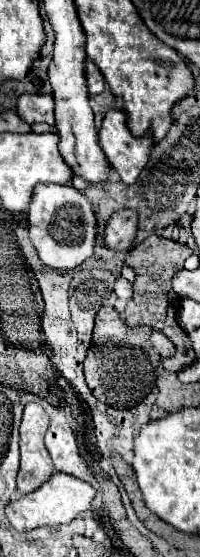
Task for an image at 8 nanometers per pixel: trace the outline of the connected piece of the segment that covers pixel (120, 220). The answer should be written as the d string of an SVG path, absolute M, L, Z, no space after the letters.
M119 210L105 224L103 244L113 250L129 250L135 244L137 236L137 212Z

